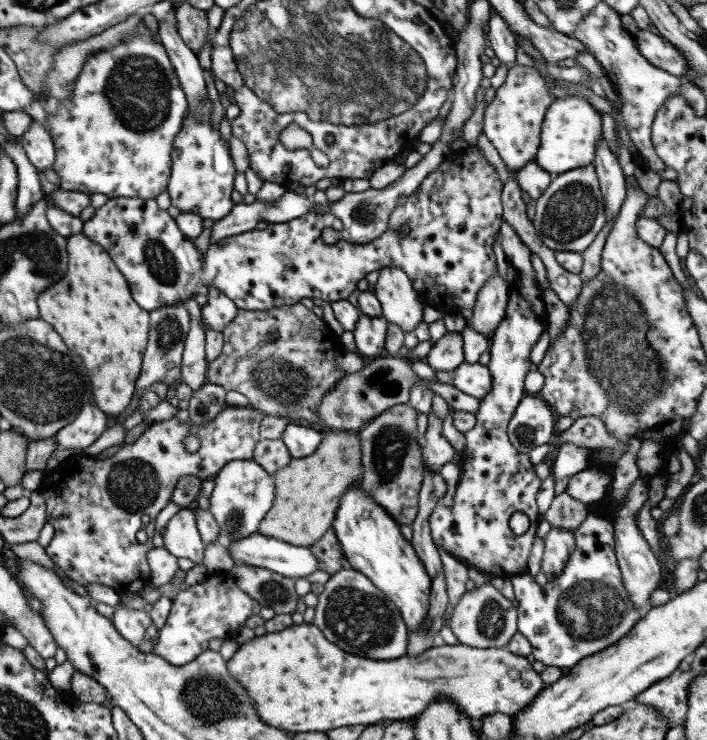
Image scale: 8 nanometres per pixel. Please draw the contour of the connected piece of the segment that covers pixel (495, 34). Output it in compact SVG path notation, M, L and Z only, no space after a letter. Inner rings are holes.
M492 5L486 37L488 45L494 50L496 59L500 64L514 64L517 51L516 36L510 30L506 20L497 13Z

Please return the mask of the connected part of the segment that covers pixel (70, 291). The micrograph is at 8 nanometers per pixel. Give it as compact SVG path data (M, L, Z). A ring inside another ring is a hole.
M83 233L73 234L67 237L67 253L69 263L64 278L38 295L39 317L51 324L62 336L66 346L82 358L91 378L92 403L108 416L119 416L130 404L136 388L136 379L141 373L149 339L150 312L133 299L126 278L103 246L96 244Z

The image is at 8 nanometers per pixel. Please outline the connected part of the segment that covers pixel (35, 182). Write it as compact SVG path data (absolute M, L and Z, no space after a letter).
M14 138L12 141L1 140L1 148L6 150L8 158L12 158L18 172L16 219L22 219L32 211L32 204L43 199L39 170L28 159L20 138Z

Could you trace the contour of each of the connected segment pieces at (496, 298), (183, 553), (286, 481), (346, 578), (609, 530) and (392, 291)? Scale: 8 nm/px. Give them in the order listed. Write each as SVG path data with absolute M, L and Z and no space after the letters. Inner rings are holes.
M496 274L484 284L480 293L477 294L473 306L471 327L475 336L484 336L490 339L497 324L505 315L507 300L511 288Z
M194 505L181 508L172 516L163 540L164 547L177 558L189 558L195 565L203 564L206 546L197 529Z
M324 432L320 446L311 455L293 458L273 474L275 499L258 532L294 546L308 547L322 538L333 526L344 493L363 474L361 450L356 432Z
M352 568L340 569L326 582L315 607L313 624L348 654L375 660L406 655L409 631L400 609L367 576Z
M589 514L587 519L573 531L575 549L570 553L564 570L558 578L548 581L545 586L538 585L530 573L511 578L517 605L517 630L530 641L534 659L546 667L572 669L584 658L598 654L620 641L620 638L626 636L634 624L642 618L643 613L628 600L623 574L615 553L613 521L608 516Z
M396 266L380 270L374 294L380 301L383 317L394 322L404 332L412 332L422 322L423 302L412 287L412 282Z

